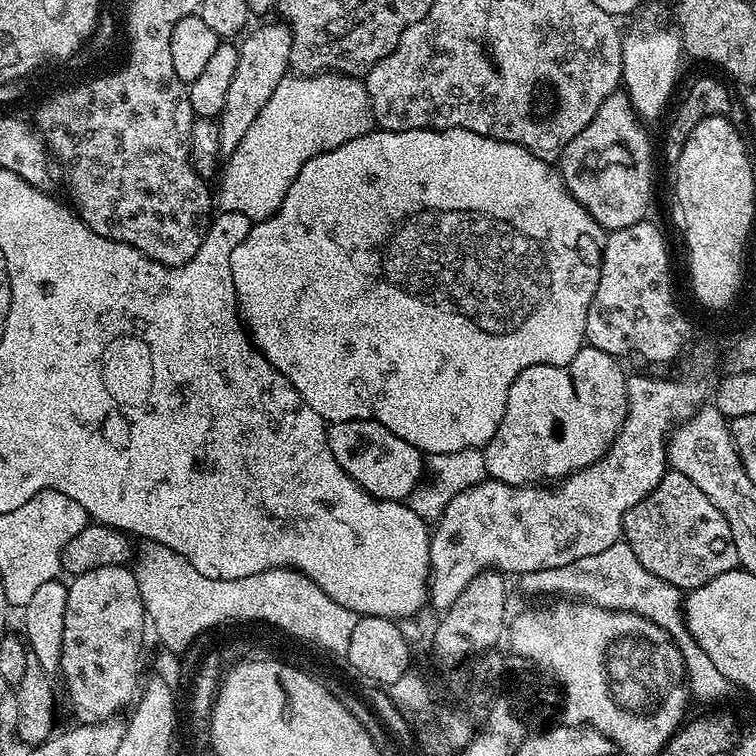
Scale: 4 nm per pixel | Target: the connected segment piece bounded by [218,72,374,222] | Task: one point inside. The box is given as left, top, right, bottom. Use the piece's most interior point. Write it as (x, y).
(307, 115)

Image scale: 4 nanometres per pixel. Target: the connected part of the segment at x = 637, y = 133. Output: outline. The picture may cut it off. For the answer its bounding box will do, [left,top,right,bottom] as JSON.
[558,90,652,232]

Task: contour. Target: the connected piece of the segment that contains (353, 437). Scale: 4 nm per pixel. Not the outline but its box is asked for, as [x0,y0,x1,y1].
[327,420,426,502]

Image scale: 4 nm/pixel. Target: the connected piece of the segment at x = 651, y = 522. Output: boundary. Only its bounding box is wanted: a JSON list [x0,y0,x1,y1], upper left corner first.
[622,471,740,590]

